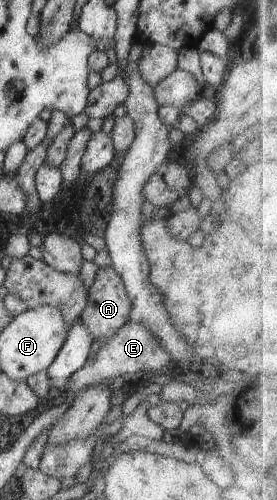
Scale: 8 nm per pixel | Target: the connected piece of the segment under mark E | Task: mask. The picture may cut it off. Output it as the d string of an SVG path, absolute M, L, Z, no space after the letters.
M127 321L121 331L111 339L111 343L103 343L95 359L89 359L82 369L79 369L73 376L69 377L69 385L64 390L67 399L71 398L91 385L99 382L111 381L116 377L127 373L137 373L138 371L159 371L164 369L171 362L171 355L159 345L159 339L149 333L141 323Z

